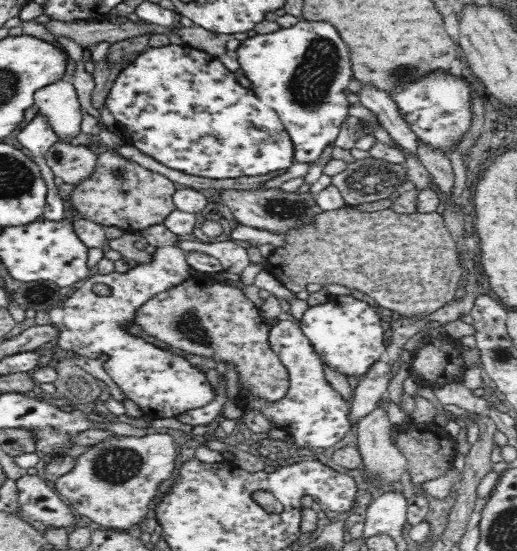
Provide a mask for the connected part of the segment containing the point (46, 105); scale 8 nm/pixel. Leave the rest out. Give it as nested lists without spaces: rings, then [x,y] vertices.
[[[69,78],[62,79],[34,92],[35,108],[52,126],[58,142],[72,141],[80,131],[82,109],[78,94]]]

